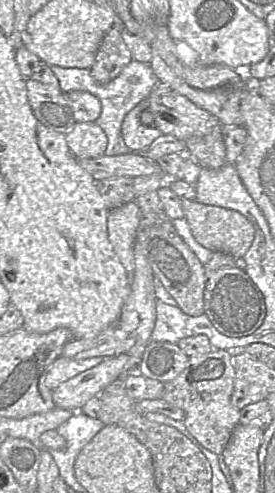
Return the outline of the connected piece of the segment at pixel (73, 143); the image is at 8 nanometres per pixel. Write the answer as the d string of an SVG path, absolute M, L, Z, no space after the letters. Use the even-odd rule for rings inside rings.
M96 122L76 123L65 139L77 159L102 157L108 145L107 135Z

